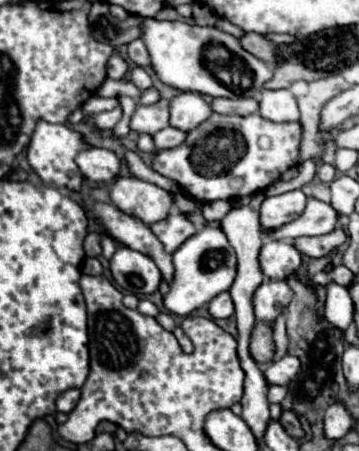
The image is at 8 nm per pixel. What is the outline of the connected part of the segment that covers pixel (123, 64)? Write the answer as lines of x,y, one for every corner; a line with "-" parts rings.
111,55
107,61
107,77
111,79
121,79
127,73
127,61
119,55

